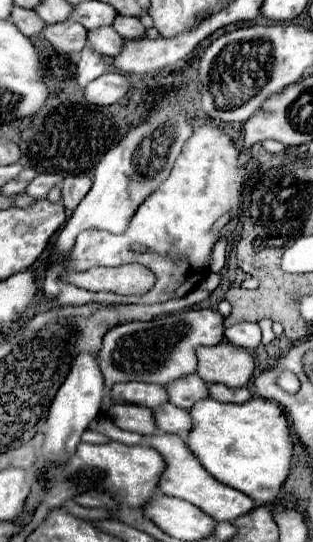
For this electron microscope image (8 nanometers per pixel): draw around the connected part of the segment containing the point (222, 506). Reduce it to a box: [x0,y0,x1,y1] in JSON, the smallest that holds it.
[144,433,254,521]

